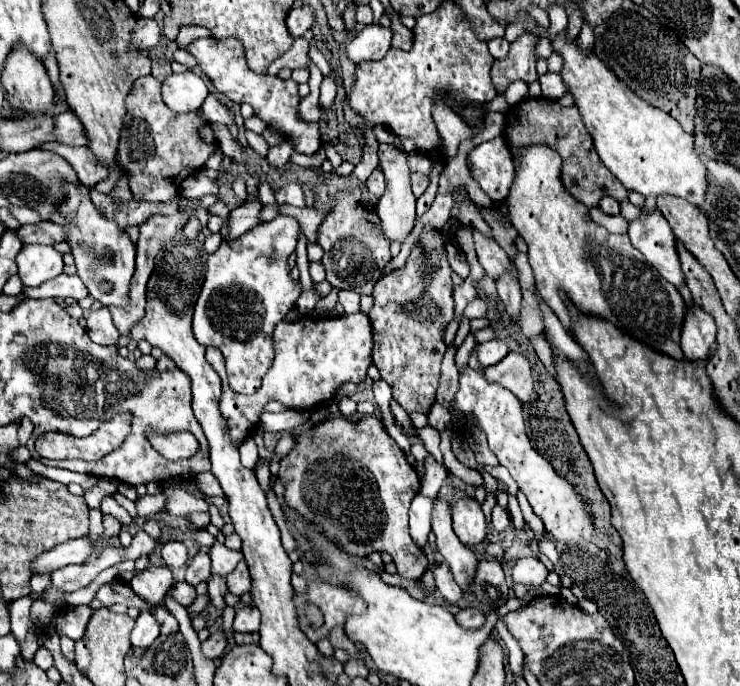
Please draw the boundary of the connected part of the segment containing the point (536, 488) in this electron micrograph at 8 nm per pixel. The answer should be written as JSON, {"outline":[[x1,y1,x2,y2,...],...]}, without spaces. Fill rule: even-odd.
{"outline":[[465,368,465,372,459,378,459,390,457,390,457,408,465,414,473,414,479,420,479,426,485,430,489,448,499,458,499,464,505,466,513,480,519,484,521,492,527,496,533,512,543,520,545,532,549,532,555,540,571,542,571,540,591,540,593,530,593,518,589,514,589,506,581,500,581,496,575,494,573,486,565,482,563,476,559,476,553,466,531,446,527,434,525,434,525,420,523,420,523,408,509,390,503,386,495,386,491,382,485,382,481,378,481,370]]}

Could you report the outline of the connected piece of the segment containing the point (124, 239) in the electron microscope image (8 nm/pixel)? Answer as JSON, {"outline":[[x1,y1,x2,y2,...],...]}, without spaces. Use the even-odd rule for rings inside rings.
{"outline":[[65,184,65,200,57,204,57,210,49,216,49,222,59,224,67,230,67,244,75,258,77,276,87,286,89,294,97,298,103,306,125,306,129,302,127,290,135,272,135,244,129,240,129,234,121,230,115,222,107,220,99,208,91,202,89,190,85,186],[109,254,109,258,103,258]]}

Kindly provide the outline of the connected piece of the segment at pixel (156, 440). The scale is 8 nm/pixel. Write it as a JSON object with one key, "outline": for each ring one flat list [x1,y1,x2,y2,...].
{"outline":[[151,434,151,444,169,460,191,458,197,452,197,440,193,434]]}

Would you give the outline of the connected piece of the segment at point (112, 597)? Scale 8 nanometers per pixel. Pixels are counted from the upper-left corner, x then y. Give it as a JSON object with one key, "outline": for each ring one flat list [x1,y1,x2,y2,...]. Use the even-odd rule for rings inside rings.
{"outline":[[115,578,113,582,103,584,103,586,99,588,99,592,97,592,95,598,99,598,103,606,125,604,125,606,133,606,133,608,137,608,137,610,153,610,141,596,137,596,137,594,133,592,133,588,131,588,127,582,119,580,119,578]]}

